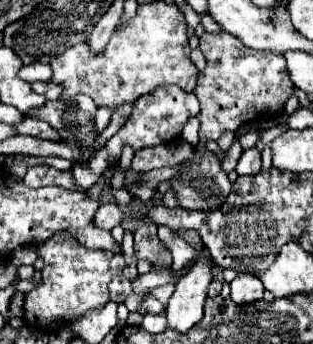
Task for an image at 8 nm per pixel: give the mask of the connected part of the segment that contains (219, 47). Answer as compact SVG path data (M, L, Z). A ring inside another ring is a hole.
M227 31L203 33L199 39L199 49L207 59L207 67L199 73L197 87L193 91L201 103L201 141L195 151L207 157L207 139L217 141L223 131L237 131L241 125L251 123L257 117L265 120L267 116L268 120L271 120L271 115L279 115L283 111L287 99L295 91L295 85L287 75L283 55L269 51L251 51L249 47L243 47L243 43L239 43L239 39L235 39Z

